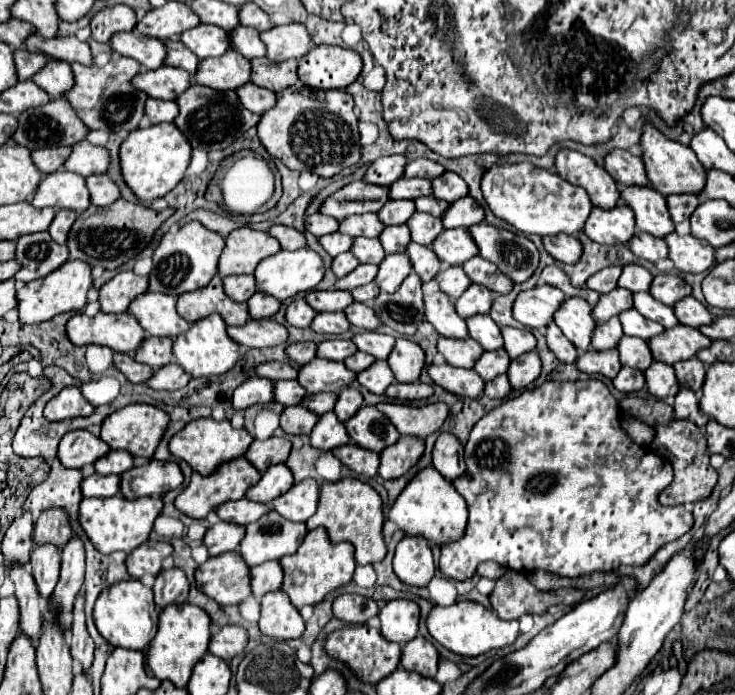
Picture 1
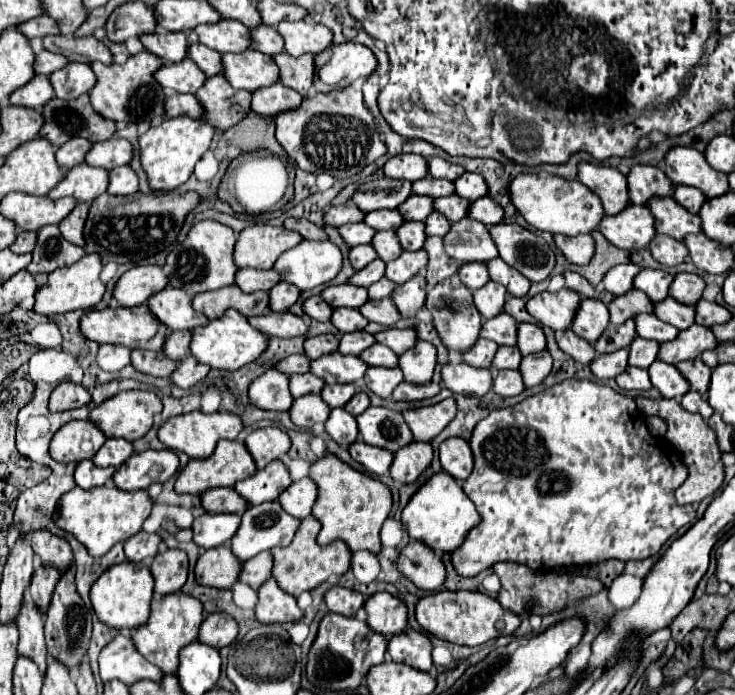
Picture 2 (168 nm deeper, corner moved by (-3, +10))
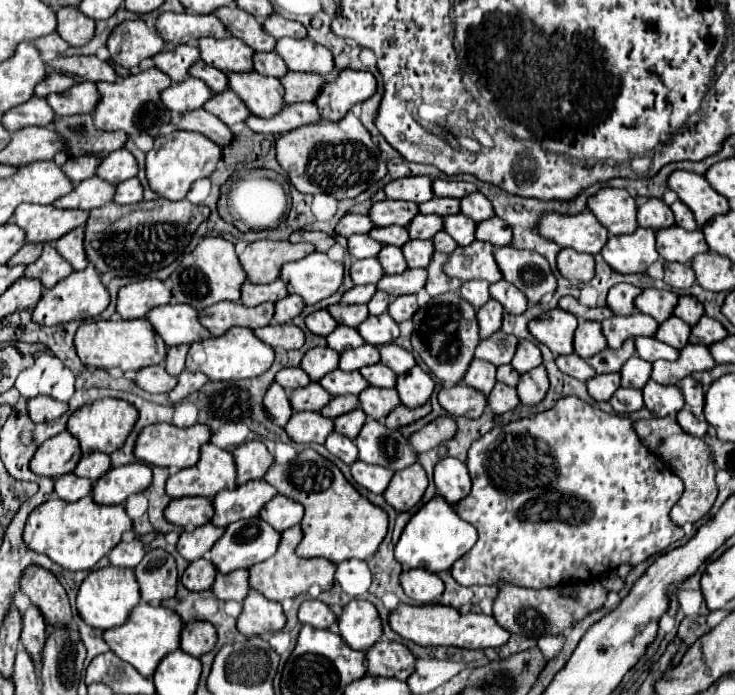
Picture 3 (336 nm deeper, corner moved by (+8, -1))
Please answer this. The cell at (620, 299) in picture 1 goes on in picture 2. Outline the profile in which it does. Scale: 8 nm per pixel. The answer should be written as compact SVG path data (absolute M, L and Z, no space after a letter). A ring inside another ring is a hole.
M632 289L632 293L626 293L624 297L614 297L608 309L610 309L610 323L622 325L636 313L652 313L652 301L646 297L646 293Z

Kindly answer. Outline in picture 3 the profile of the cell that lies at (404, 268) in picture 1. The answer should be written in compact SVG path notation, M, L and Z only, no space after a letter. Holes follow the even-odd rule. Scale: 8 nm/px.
M405 270L403 274L395 274L395 276L389 276L385 274L377 288L385 290L387 294L391 296L403 296L403 294L417 294L419 290L425 288L425 280L427 280L427 272L423 270Z

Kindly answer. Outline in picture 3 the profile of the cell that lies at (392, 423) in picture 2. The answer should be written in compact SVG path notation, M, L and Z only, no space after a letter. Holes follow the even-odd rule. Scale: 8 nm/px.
M367 420L355 438L359 460L367 464L385 466L393 472L405 470L417 462L417 454L399 430L389 430L379 420Z

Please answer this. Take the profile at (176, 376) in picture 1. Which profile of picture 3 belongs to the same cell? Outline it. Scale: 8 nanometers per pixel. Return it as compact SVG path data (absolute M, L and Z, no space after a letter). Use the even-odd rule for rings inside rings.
M185 370L181 376L179 376L179 382L175 386L175 390L169 392L169 398L173 404L179 404L181 400L185 400L189 394L197 392L209 378L203 374L203 372L189 372Z

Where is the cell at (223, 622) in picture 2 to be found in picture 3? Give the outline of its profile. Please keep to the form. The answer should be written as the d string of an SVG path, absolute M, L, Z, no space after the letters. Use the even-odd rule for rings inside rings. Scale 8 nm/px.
M187 622L183 626L183 632L179 636L179 648L195 658L199 658L201 654L207 654L213 650L217 642L217 632L213 628L211 622Z

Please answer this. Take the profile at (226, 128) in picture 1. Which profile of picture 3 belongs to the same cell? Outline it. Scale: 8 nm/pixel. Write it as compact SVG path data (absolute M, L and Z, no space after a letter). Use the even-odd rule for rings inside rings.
M225 90L221 94L215 94L205 104L205 110L215 114L225 124L229 124L229 128L233 128L235 124L243 124L251 116L249 108L245 108L245 102L237 94L233 94L233 90Z

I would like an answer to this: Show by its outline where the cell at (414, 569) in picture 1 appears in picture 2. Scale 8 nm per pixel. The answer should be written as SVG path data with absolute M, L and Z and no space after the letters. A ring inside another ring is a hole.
M412 541L402 549L398 557L398 571L424 591L440 589L446 577L440 557L432 553L428 545L420 545L420 541Z

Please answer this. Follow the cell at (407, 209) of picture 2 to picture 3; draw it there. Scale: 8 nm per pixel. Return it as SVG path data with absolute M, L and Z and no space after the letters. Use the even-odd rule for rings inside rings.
M417 214L411 224L409 224L409 236L411 238L419 238L419 240L431 240L437 232L443 230L443 218L435 216L435 214Z

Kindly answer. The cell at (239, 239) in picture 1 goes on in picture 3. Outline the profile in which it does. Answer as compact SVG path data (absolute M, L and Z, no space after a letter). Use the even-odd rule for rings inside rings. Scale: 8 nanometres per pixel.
M257 240L249 244L239 260L251 280L251 284L269 284L275 282L281 274L283 264L305 258L305 254L315 252L315 246L309 242L293 244L293 242L273 242L273 240Z

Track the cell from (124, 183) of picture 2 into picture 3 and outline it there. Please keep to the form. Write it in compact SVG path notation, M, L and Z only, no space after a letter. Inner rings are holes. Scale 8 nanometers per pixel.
M131 178L117 184L117 192L113 198L115 204L137 204L141 200L143 200L143 186L139 178Z

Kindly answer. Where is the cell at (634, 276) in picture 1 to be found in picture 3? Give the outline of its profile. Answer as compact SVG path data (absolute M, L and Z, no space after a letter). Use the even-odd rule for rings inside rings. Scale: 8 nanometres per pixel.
M649 288L649 290L643 290L641 296L637 296L635 306L637 306L639 312L653 316L661 324L673 314L673 310L677 306L677 298L679 296L675 292Z

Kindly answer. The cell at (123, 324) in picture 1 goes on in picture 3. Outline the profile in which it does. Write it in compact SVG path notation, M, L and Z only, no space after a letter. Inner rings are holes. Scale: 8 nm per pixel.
M97 320L97 322L85 322L79 326L75 334L75 348L77 356L85 366L99 366L103 370L119 368L123 372L127 370L141 370L145 366L161 364L165 360L165 348L159 344L157 332L147 320Z

